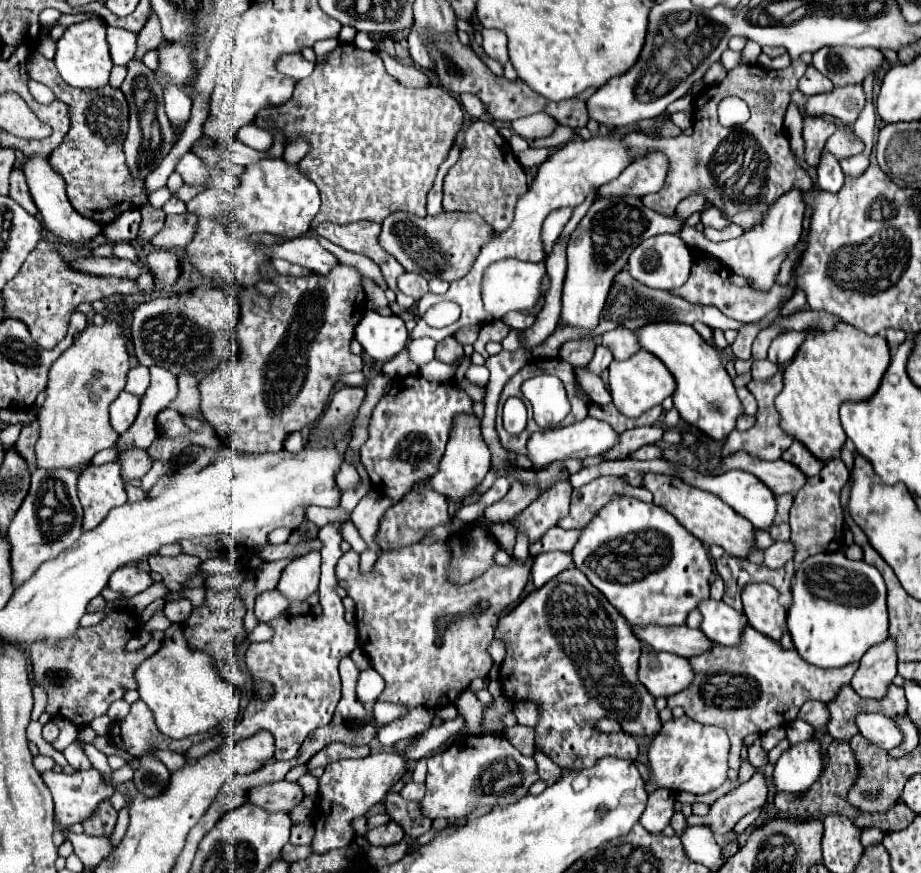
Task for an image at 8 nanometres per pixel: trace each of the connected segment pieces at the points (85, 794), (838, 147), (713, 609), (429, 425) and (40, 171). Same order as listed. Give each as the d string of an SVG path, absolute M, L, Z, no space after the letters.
M94 768L74 774L58 774L50 770L44 774L44 782L52 792L54 812L62 828L92 818L98 804L114 794L112 786L106 786Z
M836 130L836 134L830 136L826 146L824 146L824 152L832 154L836 160L854 156L854 154L858 154L862 150L864 150L862 140L852 136L852 134L848 134L848 132L842 132L842 130Z
M712 598L704 600L704 604L698 606L704 620L700 630L714 642L722 646L738 646L742 640L742 632L746 628L746 616L744 612L734 610L732 606L724 602L716 602Z
M406 376L392 382L390 392L372 412L368 440L360 448L366 472L374 482L372 486L398 502L404 490L434 476L444 456L452 418L462 410L472 410L472 400L458 384L428 382L422 376Z
M36 158L36 160L28 160L28 164L24 166L24 176L30 188L30 194L34 198L34 204L38 206L38 212L42 216L42 226L52 232L60 242L66 244L90 244L100 232L102 228L96 226L94 220L88 220L84 216L80 216L68 202L66 192L64 192L64 180L60 180L60 176L56 176L56 172L52 172L52 166L48 164L48 158Z

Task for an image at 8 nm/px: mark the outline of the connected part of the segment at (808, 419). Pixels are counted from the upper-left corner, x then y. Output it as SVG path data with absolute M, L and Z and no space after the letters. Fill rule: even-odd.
M838 324L832 332L810 330L794 362L784 370L784 388L776 396L780 428L800 440L818 460L828 462L846 442L838 410L844 402L868 400L880 386L890 366L890 348L882 336L866 336L848 324Z

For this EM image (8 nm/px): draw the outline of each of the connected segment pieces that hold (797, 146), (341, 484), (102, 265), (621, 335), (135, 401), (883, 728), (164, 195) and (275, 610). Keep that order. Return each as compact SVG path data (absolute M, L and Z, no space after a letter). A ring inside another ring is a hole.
M792 102L792 104L788 106L786 118L784 118L784 126L786 126L788 134L790 134L790 146L794 148L794 152L796 152L800 158L804 158L802 122L804 122L804 118L802 118L802 114L800 114L800 110L798 110L798 104L796 104L796 102Z
M343 459L339 473L336 476L336 484L341 491L356 489L359 484L359 474L355 467Z
M78 258L72 266L94 276L118 276L128 280L136 280L144 272L142 264L120 258Z
M616 328L612 332L606 332L602 336L602 344L612 350L614 360L628 360L638 350L642 350L638 344L638 336L634 332L628 332L626 328Z
M120 392L120 396L112 402L112 408L110 408L110 426L122 434L126 432L136 414L138 414L138 408L140 408L140 396L132 396L128 392Z
M862 712L862 716L858 716L858 730L868 742L872 742L884 750L896 748L904 742L902 730L888 716Z
M164 186L164 188L158 188L158 190L154 190L150 196L148 196L150 200L150 204L154 206L154 208L162 208L170 198L172 198L172 192L168 190L168 186Z
M278 590L272 592L264 592L256 598L256 608L254 608L254 616L258 618L258 622L268 622L276 616L280 616L286 608L286 600L282 600L282 594Z

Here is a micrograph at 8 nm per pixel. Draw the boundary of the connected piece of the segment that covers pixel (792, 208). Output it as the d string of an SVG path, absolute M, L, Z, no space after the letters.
M792 188L784 196L776 200L776 204L768 210L764 220L756 224L752 230L744 232L742 236L728 240L724 244L716 244L706 240L702 234L698 234L696 244L700 250L706 250L714 254L726 268L730 268L734 274L746 276L752 280L752 288L756 290L770 290L774 286L774 278L780 270L780 264L788 256L788 252L798 244L802 234L802 218L804 218L804 192L800 188Z

